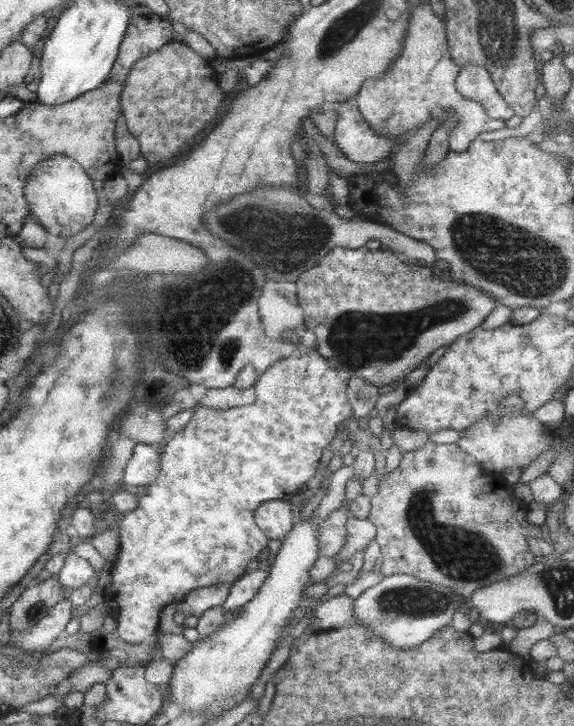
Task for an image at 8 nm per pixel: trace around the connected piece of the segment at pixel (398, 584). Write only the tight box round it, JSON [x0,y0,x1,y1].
[353,575,462,648]

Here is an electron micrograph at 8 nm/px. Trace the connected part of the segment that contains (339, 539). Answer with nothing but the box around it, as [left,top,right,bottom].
[318,500,348,557]

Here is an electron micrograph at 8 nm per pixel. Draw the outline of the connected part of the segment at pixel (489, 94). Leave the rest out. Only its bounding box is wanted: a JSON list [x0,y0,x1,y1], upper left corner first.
[455,63,515,120]

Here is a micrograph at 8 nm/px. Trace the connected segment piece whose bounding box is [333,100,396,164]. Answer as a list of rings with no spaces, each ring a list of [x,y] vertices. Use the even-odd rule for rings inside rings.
[[[348,100],[338,102],[338,119],[336,122],[333,141],[339,150],[355,163],[378,163],[392,155],[392,148],[396,144],[394,137],[378,135],[364,120],[362,113],[356,106],[348,105]]]

